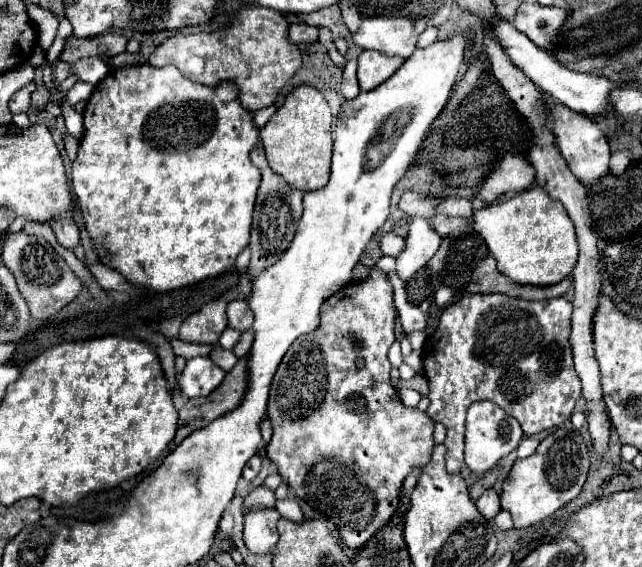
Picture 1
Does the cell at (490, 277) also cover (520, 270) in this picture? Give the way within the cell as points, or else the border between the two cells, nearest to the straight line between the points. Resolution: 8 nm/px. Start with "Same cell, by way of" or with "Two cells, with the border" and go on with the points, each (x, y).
Two cells, with the border (490, 256), (496, 259), (498, 270), (506, 278), (518, 284), (548, 287), (571, 277)

